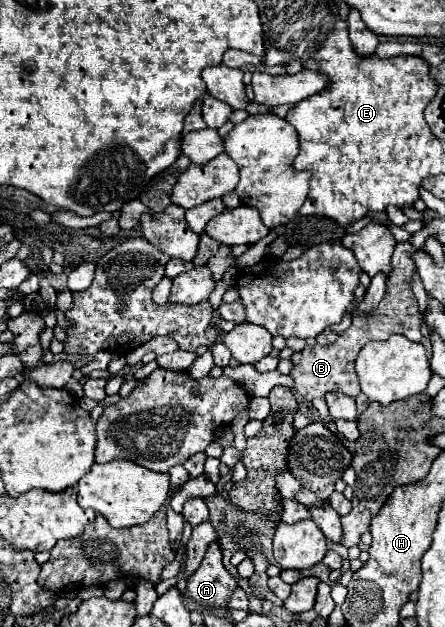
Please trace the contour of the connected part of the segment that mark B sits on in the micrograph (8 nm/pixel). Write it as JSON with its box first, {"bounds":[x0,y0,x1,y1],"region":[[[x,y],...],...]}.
{"bounds":[290,243,422,401],"region":[[[398,243],[392,255],[392,275],[388,277],[386,283],[386,295],[378,305],[378,311],[374,309],[368,315],[360,315],[354,313],[352,325],[332,343],[326,347],[314,345],[314,347],[304,347],[300,353],[292,353],[290,361],[292,361],[292,371],[290,377],[294,379],[294,393],[298,393],[304,401],[312,401],[312,399],[324,399],[326,393],[342,393],[348,397],[356,397],[360,393],[360,383],[356,379],[356,371],[354,371],[354,361],[360,353],[360,349],[368,343],[368,341],[384,341],[388,339],[392,333],[400,333],[404,337],[408,337],[410,341],[422,341],[422,313],[418,307],[416,297],[410,293],[410,285],[408,285],[408,271],[414,269],[412,265],[412,255],[416,253],[416,247],[412,243]]]}

